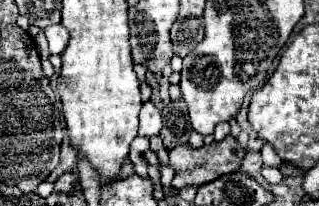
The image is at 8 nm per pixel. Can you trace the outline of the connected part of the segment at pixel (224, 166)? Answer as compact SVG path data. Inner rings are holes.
M226 136L222 142L212 142L208 146L198 148L198 150L190 148L188 144L172 148L170 150L170 166L176 168L176 176L172 180L172 188L176 188L176 190L186 188L186 186L196 186L198 188L198 186L208 184L210 180L216 180L220 176L232 174L232 172L240 170L244 154L246 154L246 148L242 148L234 136Z

